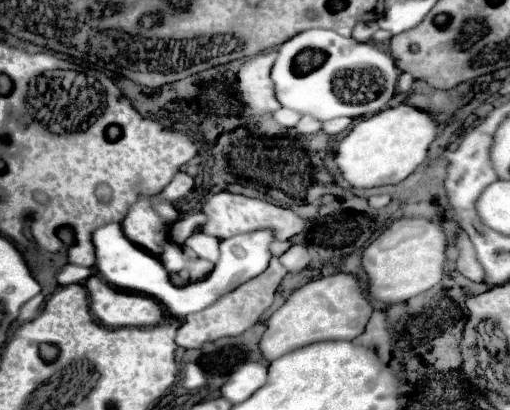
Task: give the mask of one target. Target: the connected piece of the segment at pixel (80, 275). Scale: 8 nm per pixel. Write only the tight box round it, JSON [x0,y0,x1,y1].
[58,265,92,285]

